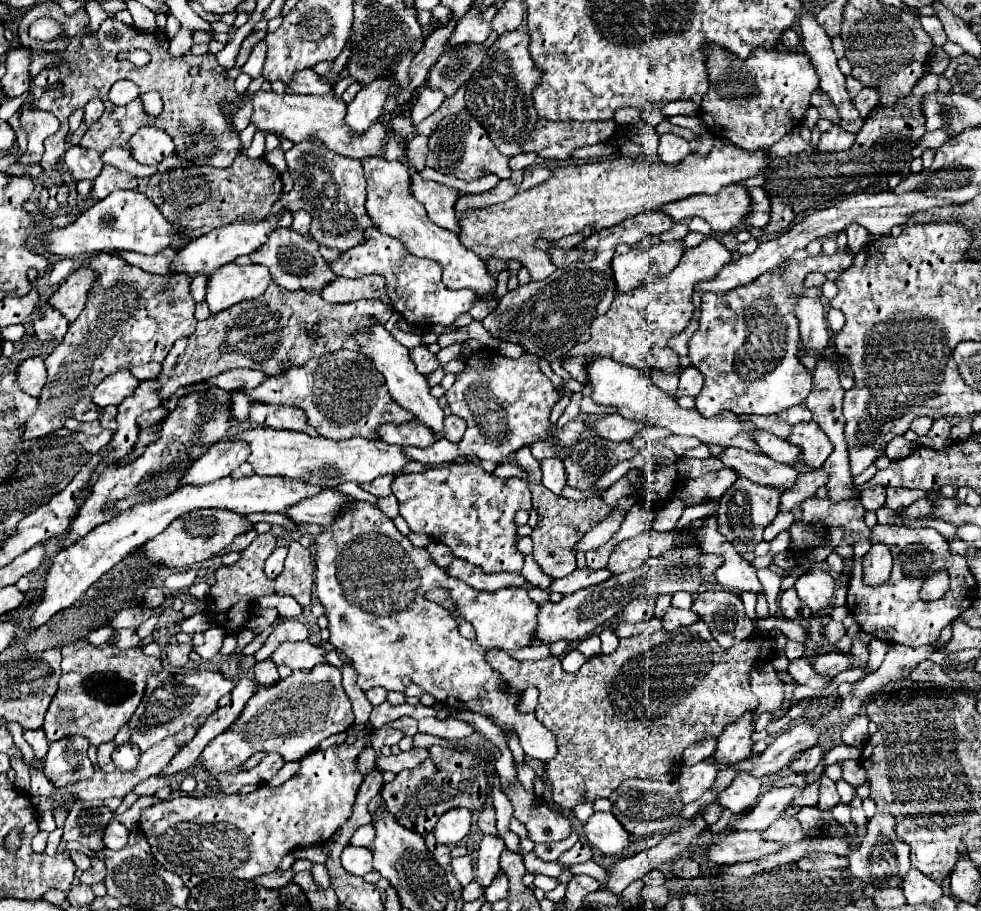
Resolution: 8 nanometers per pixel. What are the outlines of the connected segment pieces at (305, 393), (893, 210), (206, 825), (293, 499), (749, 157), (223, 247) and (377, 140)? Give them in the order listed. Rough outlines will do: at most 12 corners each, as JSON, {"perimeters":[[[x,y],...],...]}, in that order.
{"perimeters":[[[347,349],[233,391],[305,411],[329,439],[375,439],[413,415],[363,353]],[[911,191],[859,193],[813,211],[695,291],[727,293],[851,223],[885,237],[909,213],[955,205]],[[379,727],[317,749],[279,787],[141,811],[155,859],[191,889],[255,879],[351,817]],[[285,477],[187,485],[137,503],[51,563],[29,629],[195,509],[283,513],[321,491]],[[717,139],[679,165],[635,157],[559,167],[505,205],[469,209],[461,243],[557,267],[535,249],[767,171]],[[235,221],[189,241],[171,275],[209,275],[261,247],[277,227]],[[259,91],[259,131],[293,143],[321,139],[351,157],[409,163],[407,143],[383,121],[353,137],[345,101]]]}

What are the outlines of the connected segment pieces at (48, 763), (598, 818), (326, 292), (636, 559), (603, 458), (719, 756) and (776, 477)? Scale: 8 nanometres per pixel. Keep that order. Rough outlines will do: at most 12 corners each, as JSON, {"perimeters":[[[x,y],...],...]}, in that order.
{"perimeters":[[[81,735],[49,745],[45,775],[67,785],[93,775]],[[595,811],[583,825],[601,853],[621,853],[629,833],[613,813]],[[381,275],[359,279],[337,277],[321,295],[329,303],[381,299]],[[653,529],[622,541],[609,557],[615,575],[637,569],[679,543],[683,533]],[[587,437],[571,447],[567,485],[591,489],[619,461],[629,443]],[[753,715],[725,727],[713,759],[739,763],[751,755]],[[727,447],[725,467],[759,485],[793,487],[791,465],[763,453]]]}

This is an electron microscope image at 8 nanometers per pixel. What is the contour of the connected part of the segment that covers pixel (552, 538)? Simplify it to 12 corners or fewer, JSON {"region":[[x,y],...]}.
{"region":[[531,449],[515,461],[529,477],[533,559],[562,578],[571,547],[611,513],[599,497],[571,501],[545,489]]}

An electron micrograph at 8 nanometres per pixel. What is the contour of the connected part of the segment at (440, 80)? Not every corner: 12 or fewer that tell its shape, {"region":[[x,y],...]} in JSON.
{"region":[[449,49],[429,71],[427,85],[447,97],[465,85],[489,49]]}

